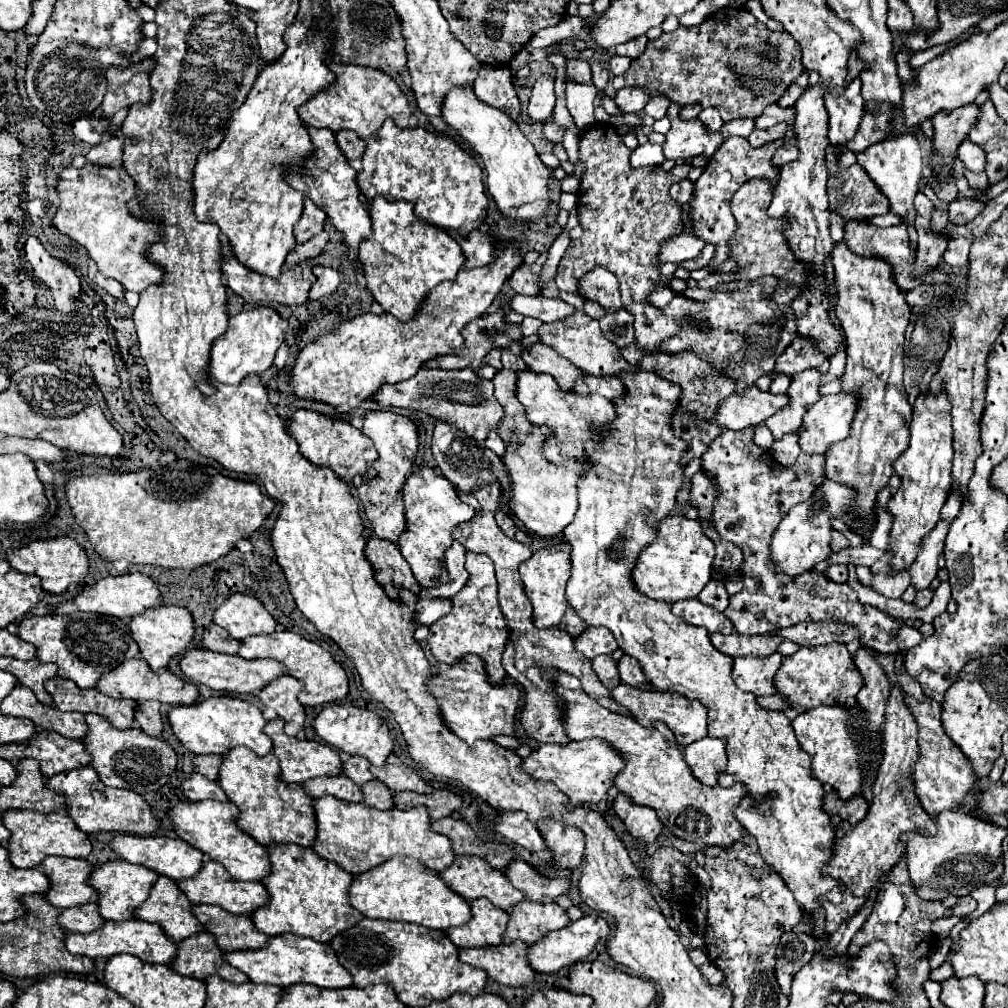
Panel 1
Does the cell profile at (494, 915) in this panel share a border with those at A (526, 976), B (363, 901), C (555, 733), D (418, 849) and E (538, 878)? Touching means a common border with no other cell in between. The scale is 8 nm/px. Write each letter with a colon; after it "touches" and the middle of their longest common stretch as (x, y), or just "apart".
A: touches (481, 945)
B: touches (465, 922)
C: apart
D: apart
E: apart

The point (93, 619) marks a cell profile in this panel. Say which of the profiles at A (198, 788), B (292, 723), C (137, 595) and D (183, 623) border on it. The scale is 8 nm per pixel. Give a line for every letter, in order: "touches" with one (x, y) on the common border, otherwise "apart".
A: apart
B: apart
C: touches (102, 614)
D: touches (133, 638)

